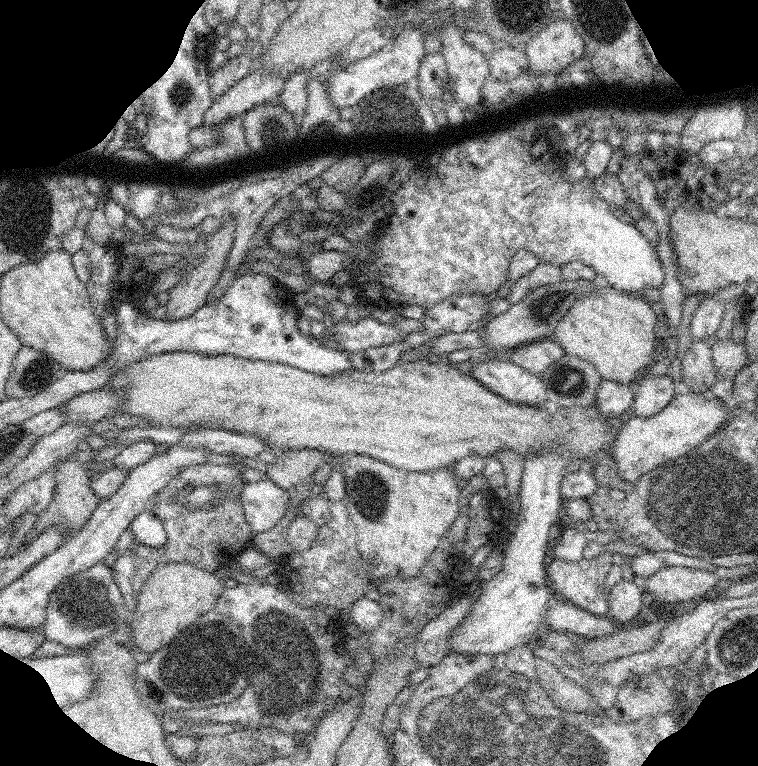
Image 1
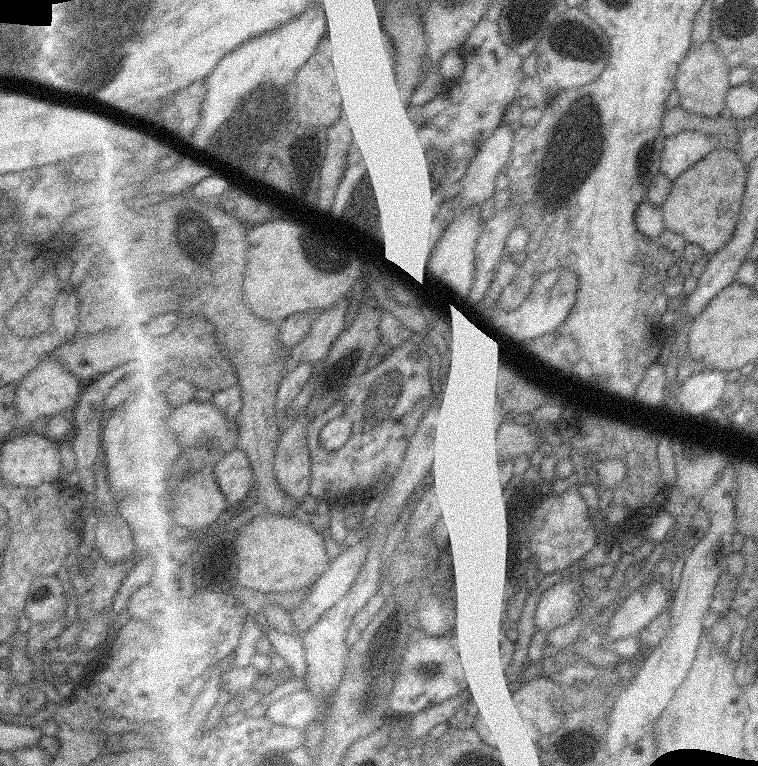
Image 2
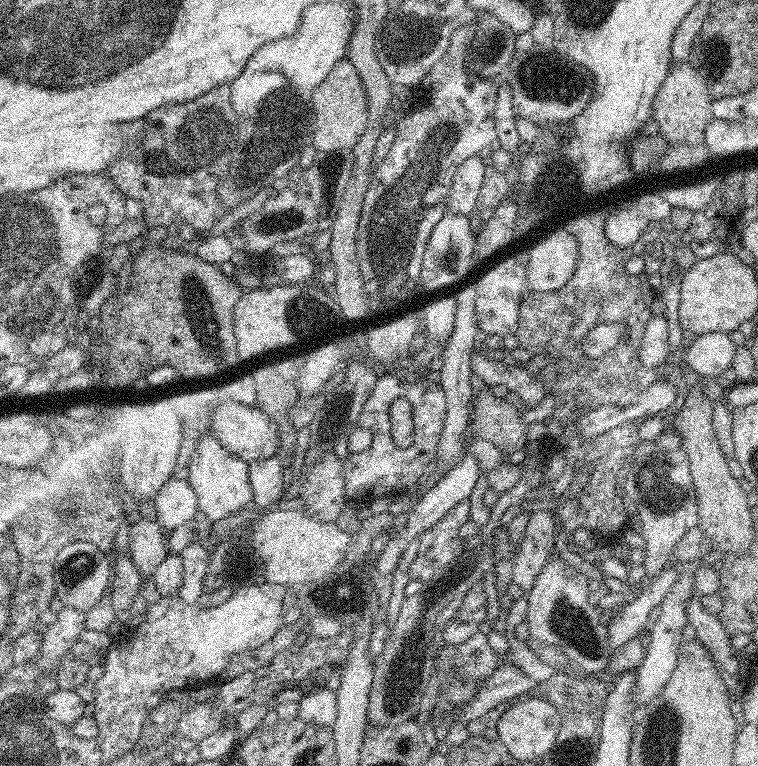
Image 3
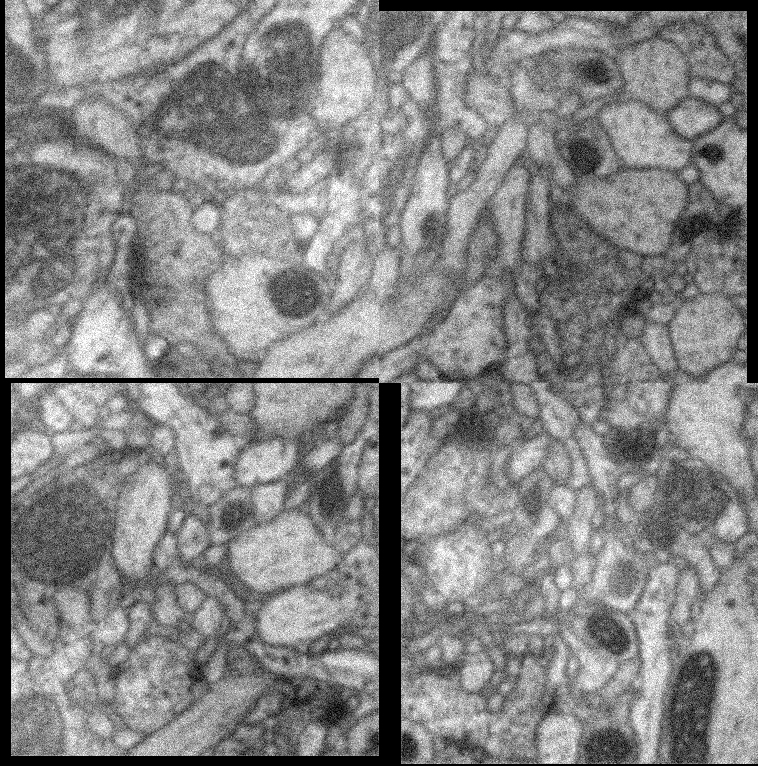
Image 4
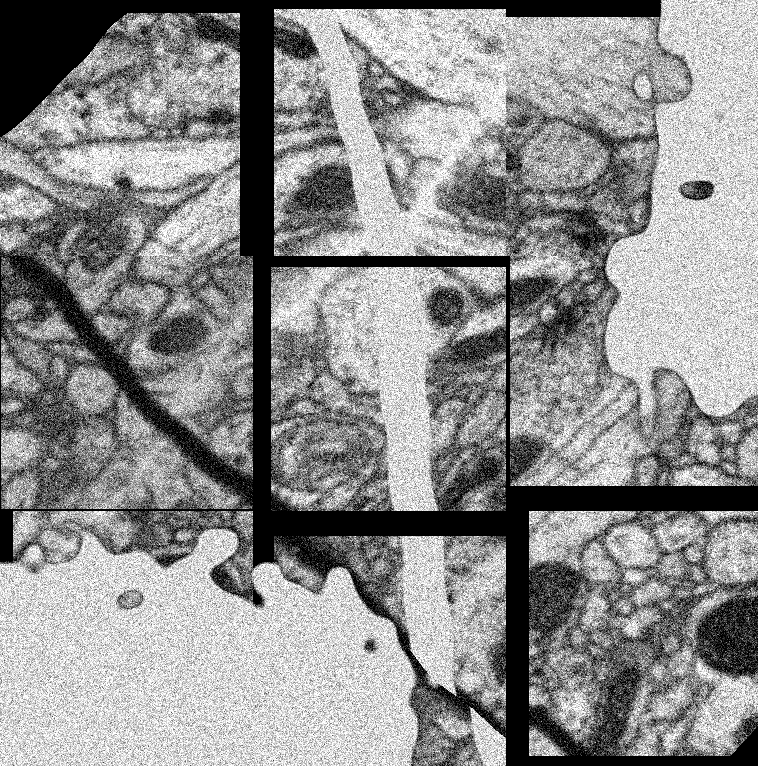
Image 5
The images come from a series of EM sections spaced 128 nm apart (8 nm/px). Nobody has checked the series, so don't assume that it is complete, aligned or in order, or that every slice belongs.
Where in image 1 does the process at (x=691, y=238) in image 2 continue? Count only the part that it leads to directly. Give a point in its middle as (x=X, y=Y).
(x=48, y=308)

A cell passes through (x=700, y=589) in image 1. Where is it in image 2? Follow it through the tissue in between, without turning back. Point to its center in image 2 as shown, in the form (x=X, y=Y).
(x=33, y=460)

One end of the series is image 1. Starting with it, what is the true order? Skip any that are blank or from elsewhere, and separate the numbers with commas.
1, 4, 3, 2, 5

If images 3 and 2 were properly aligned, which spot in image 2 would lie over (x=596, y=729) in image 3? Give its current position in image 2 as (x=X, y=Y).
(x=609, y=714)

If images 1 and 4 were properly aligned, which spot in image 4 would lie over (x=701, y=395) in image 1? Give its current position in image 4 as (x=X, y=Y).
(x=164, y=584)

